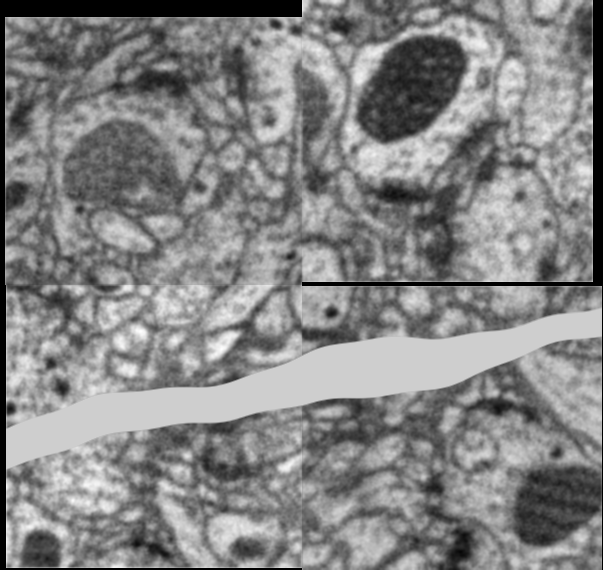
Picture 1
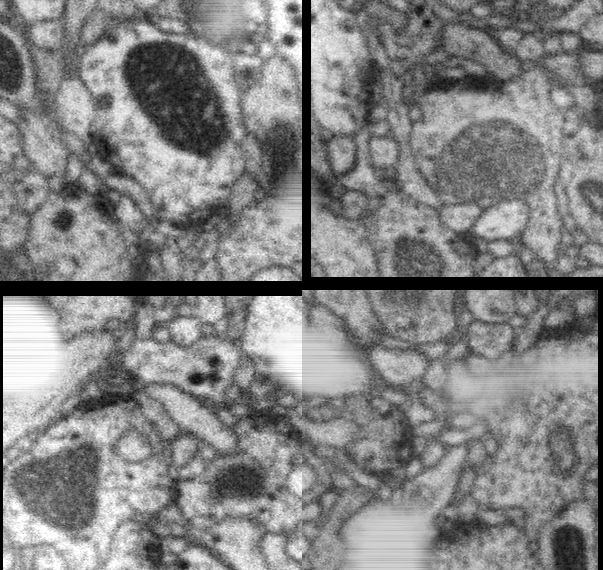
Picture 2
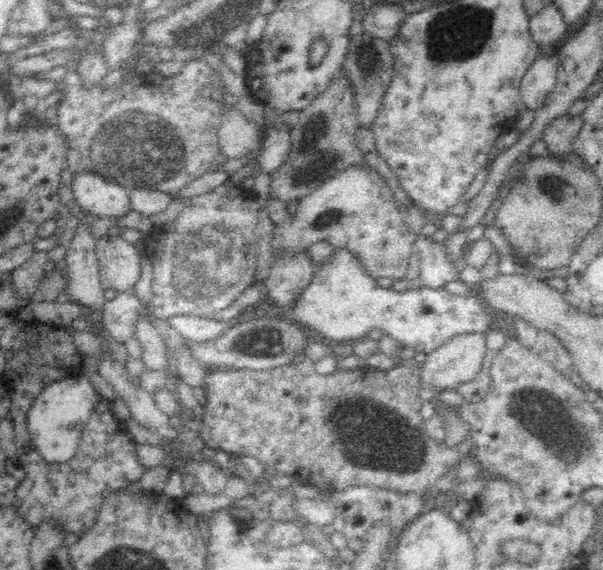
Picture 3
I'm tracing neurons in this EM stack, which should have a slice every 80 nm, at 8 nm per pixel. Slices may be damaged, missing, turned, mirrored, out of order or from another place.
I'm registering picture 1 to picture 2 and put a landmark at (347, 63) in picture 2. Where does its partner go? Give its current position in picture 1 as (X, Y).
(263, 63)

